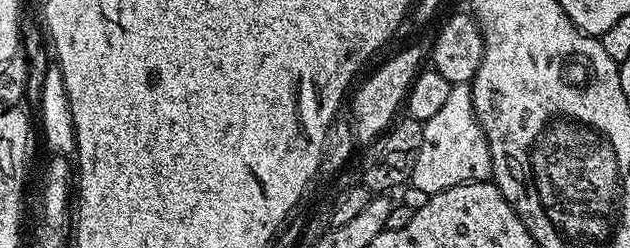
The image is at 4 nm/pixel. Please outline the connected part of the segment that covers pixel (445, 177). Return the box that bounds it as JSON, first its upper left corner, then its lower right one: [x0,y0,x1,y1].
[410,83,491,196]

